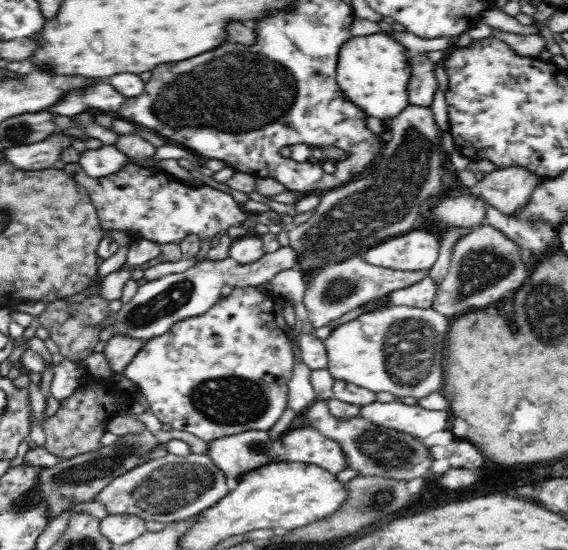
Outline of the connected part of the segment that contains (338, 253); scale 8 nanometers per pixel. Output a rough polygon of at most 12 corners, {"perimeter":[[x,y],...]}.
{"perimeter":[[429,108],[387,122],[372,169],[320,194],[284,243],[296,269],[416,225],[446,171]]}

